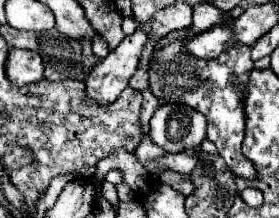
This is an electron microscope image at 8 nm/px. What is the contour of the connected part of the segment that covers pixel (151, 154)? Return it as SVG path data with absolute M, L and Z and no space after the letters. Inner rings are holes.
M146 136L140 144L140 162L148 160L148 158L156 158L156 156L164 156L164 150L162 148L156 148L152 142L150 142L150 136Z

